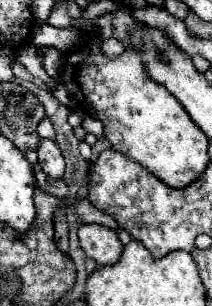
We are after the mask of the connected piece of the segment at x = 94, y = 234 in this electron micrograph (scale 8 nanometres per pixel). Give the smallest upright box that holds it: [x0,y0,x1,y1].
[78,225,124,265]

